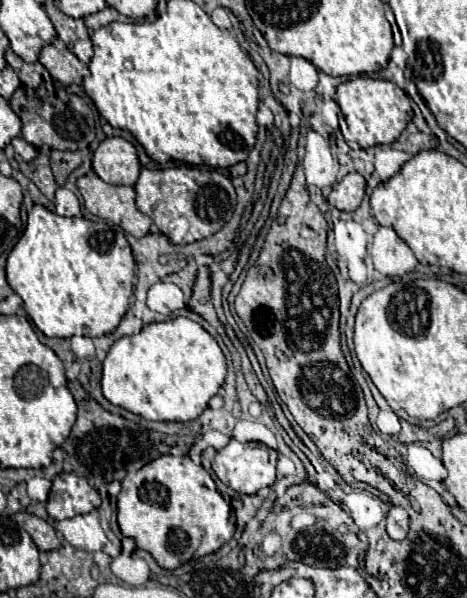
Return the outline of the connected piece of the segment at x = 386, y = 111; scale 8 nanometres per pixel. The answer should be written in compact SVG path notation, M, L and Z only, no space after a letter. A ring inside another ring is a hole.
M366 76L342 82L334 100L340 107L339 127L351 149L367 149L376 144L392 144L412 120L410 98L394 82L372 80Z

